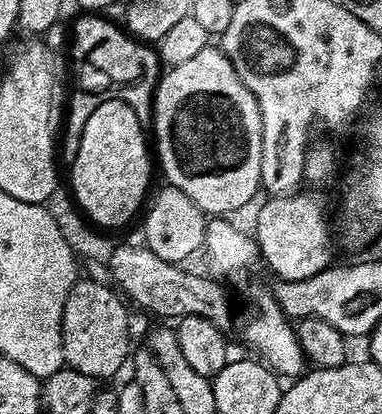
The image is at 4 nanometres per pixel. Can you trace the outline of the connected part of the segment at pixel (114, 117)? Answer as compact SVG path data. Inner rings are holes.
M120 97L106 99L90 113L76 159L70 164L72 191L80 202L79 210L93 224L101 223L104 227L120 227L130 222L148 191L150 143L144 140L137 108L124 102L128 101Z

